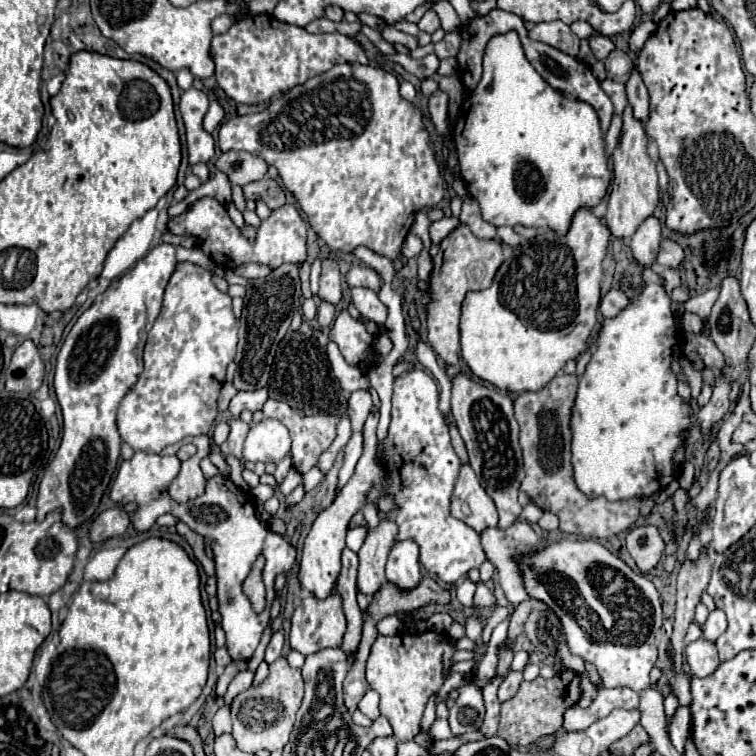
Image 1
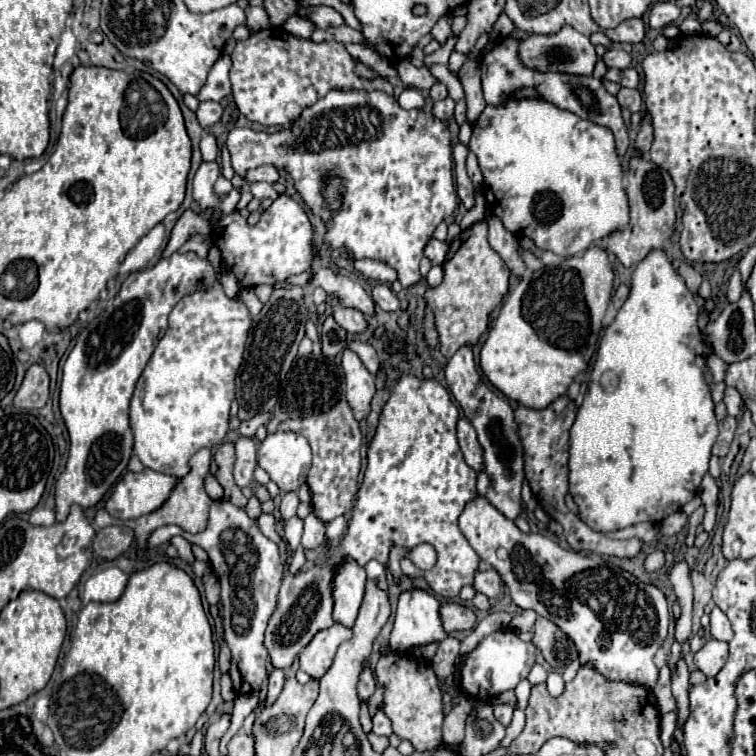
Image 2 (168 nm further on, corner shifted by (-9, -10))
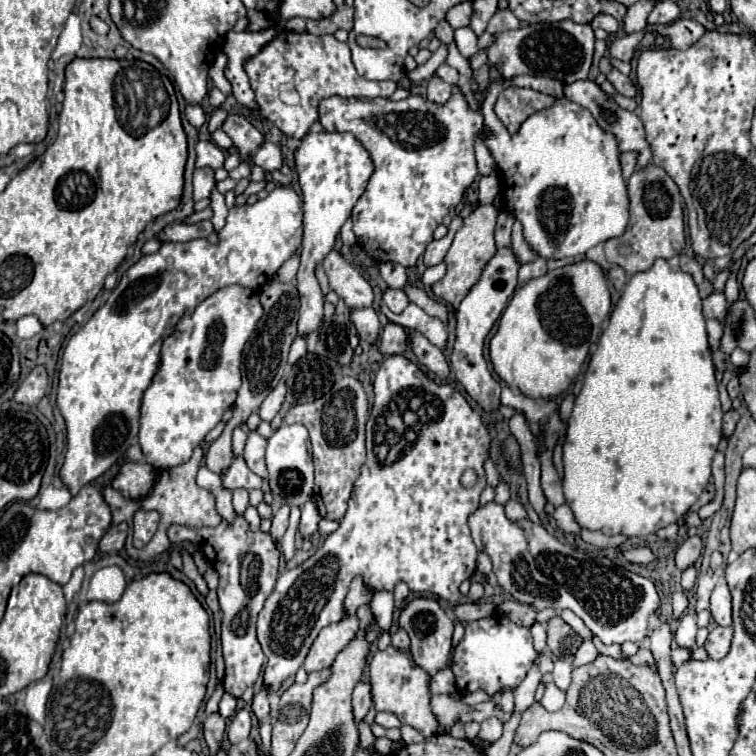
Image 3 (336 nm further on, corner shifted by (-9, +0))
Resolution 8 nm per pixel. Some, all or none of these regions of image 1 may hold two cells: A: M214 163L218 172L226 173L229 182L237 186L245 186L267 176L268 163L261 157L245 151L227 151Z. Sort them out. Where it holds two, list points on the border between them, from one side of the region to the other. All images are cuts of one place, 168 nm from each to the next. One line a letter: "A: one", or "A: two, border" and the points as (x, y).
A: one

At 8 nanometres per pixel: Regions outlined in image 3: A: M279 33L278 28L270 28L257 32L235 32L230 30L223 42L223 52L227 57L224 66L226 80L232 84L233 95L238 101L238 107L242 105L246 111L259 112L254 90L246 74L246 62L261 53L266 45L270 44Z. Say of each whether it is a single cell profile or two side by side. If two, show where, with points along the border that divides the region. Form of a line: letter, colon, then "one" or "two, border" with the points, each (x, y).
A: one

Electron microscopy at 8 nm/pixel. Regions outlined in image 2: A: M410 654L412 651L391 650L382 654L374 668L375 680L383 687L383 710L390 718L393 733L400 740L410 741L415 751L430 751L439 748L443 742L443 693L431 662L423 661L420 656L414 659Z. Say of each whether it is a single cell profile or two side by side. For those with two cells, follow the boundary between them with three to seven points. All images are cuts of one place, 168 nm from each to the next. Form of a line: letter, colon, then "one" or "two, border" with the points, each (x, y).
A: one

